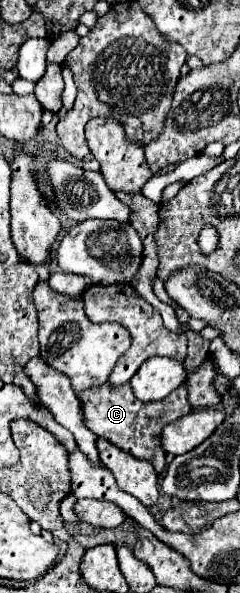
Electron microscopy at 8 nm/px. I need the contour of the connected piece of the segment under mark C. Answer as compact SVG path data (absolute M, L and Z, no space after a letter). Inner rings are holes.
M104 383L104 385L90 387L82 393L78 393L78 401L80 401L80 407L82 407L84 425L94 435L108 439L110 443L114 443L116 447L128 451L130 455L134 455L138 459L150 461L156 467L158 475L162 475L164 469L166 469L166 453L160 447L162 427L180 419L180 417L184 417L186 413L190 413L184 385L180 385L176 391L172 391L162 401L142 403L134 397L130 383L124 383L124 385L118 385L118 387ZM156 445L158 445L158 453L156 453ZM154 457L156 457L156 461L152 461Z

